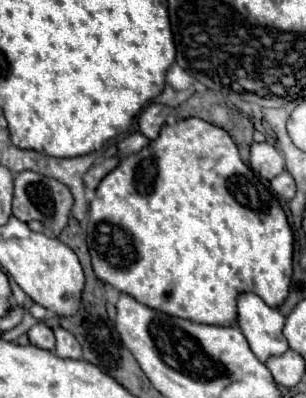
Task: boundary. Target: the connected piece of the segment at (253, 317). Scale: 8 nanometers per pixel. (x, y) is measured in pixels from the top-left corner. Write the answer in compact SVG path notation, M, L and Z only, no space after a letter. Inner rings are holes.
M241 292L237 296L237 326L261 362L289 350L283 336L283 322L285 316L277 308L267 306L257 294Z

